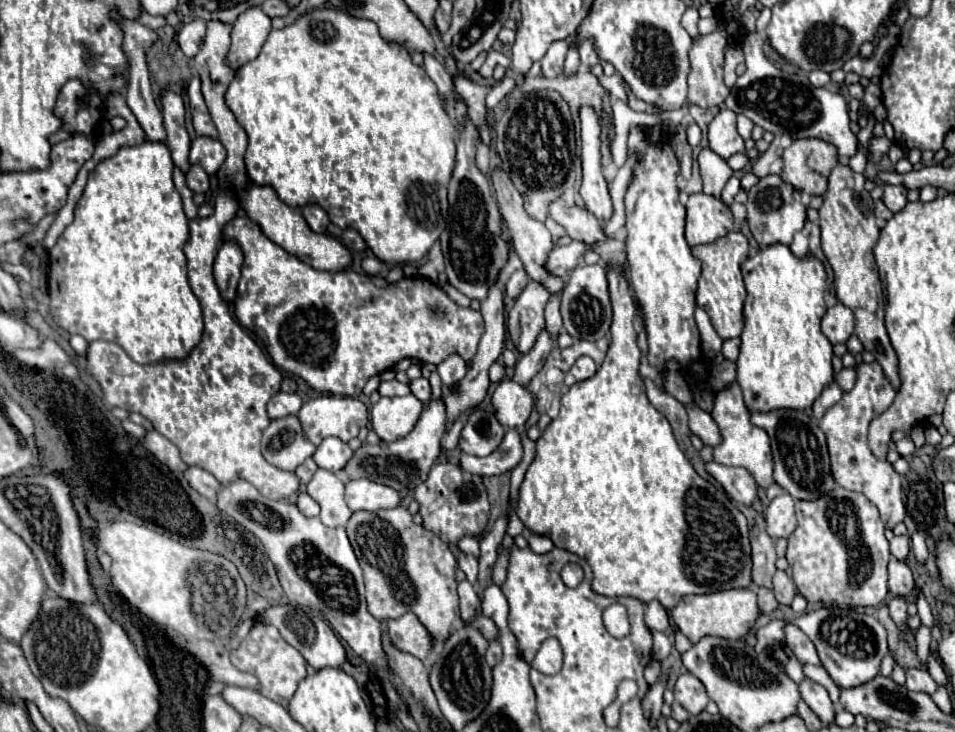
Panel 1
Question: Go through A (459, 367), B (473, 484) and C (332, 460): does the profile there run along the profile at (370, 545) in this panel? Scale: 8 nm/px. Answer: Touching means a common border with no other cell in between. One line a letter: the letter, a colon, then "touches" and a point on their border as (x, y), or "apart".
A: apart
B: touches (436, 535)
C: apart

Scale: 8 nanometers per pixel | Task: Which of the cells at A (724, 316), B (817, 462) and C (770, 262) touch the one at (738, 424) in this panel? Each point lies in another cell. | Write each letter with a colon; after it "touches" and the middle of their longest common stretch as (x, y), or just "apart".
A: apart
B: touches (769, 442)
C: touches (742, 396)

